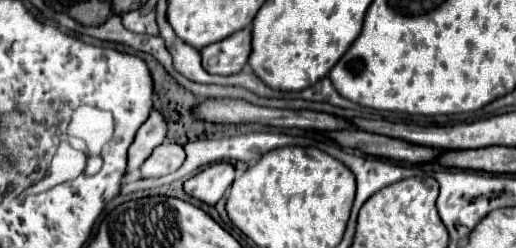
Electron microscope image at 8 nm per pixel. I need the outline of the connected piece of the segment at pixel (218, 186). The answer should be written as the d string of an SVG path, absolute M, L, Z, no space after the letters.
M215 163L187 179L185 191L199 201L215 205L223 197L225 189L233 183L233 179L235 167L231 163Z

